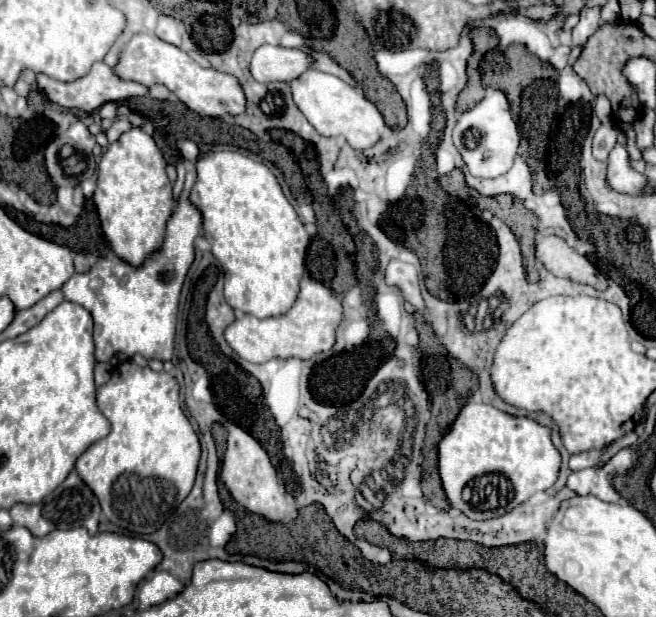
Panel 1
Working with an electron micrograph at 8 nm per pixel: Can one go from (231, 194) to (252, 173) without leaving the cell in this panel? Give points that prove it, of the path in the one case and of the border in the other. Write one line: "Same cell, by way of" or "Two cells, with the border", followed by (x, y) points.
Same cell, by way of (246, 189)

